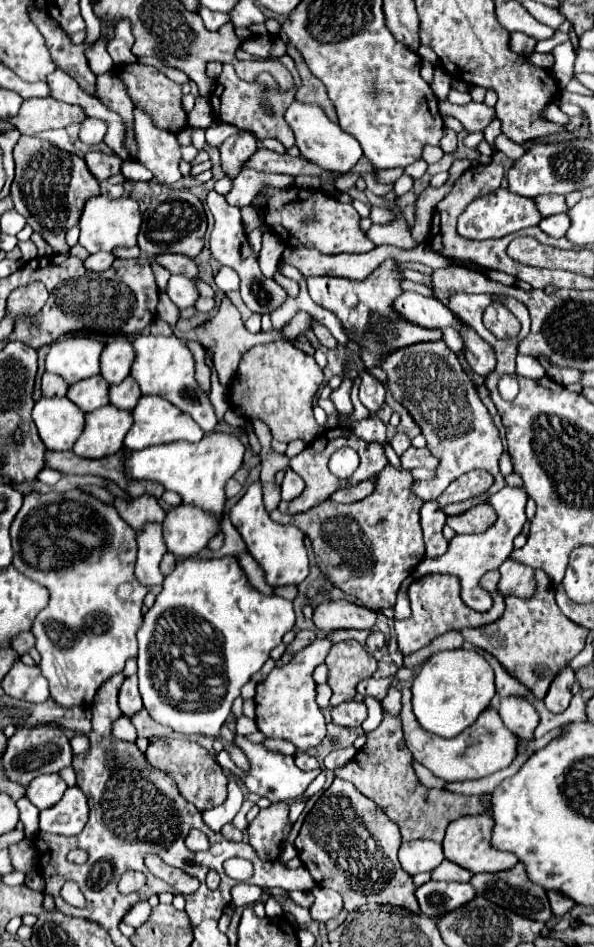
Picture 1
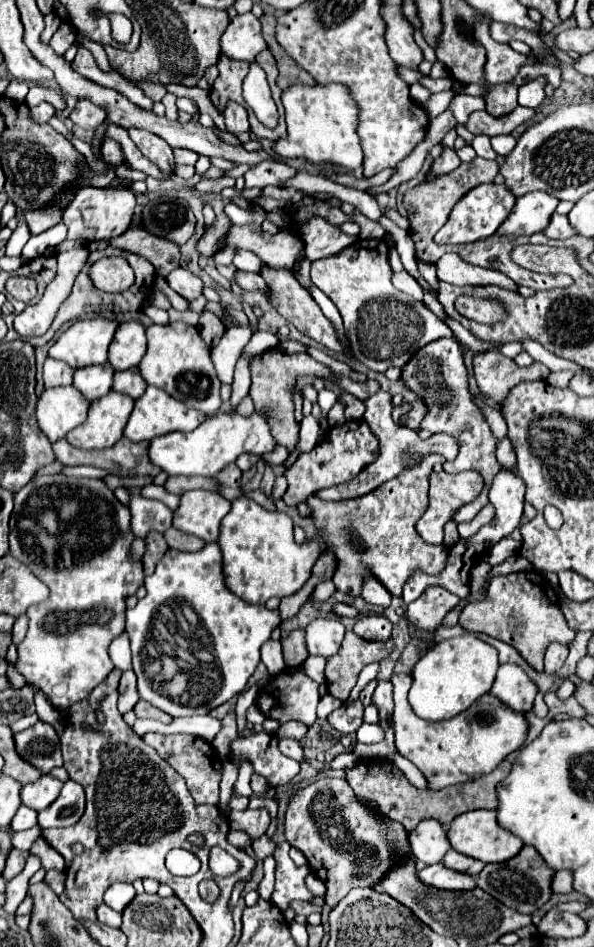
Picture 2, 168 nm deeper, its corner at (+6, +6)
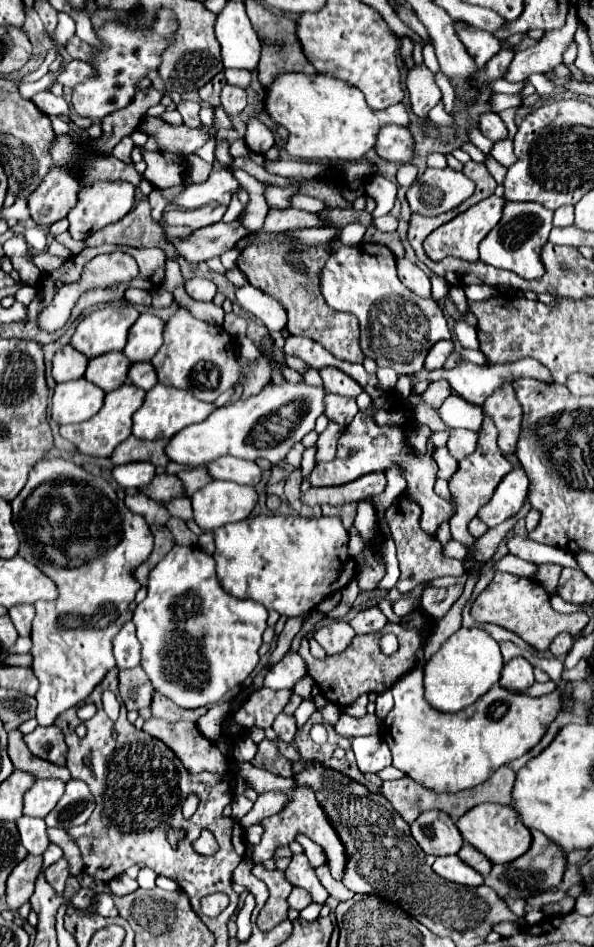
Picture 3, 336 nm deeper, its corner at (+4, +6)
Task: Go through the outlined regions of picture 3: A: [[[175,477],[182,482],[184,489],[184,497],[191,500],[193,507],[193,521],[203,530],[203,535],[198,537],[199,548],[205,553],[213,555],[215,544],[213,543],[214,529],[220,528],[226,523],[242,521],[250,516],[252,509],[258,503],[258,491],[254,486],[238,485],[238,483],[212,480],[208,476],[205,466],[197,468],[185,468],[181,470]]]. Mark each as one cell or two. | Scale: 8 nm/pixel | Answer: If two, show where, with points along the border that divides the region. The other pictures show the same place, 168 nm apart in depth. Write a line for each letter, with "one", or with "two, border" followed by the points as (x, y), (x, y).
A: two, border (213, 480), (199, 488), (190, 499)

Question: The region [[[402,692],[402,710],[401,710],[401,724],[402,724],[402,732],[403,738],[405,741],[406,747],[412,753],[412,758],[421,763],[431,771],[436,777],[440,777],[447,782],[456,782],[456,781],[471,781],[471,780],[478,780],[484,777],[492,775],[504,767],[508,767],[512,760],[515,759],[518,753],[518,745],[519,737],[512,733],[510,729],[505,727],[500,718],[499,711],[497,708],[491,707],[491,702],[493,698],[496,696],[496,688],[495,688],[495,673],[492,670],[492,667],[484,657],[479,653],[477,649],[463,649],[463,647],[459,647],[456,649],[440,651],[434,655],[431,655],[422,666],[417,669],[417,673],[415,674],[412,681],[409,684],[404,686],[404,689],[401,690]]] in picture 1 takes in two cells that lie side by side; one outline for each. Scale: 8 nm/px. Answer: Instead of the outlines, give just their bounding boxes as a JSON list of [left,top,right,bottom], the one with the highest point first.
[[411,649,496,738],[401,684,519,782]]

